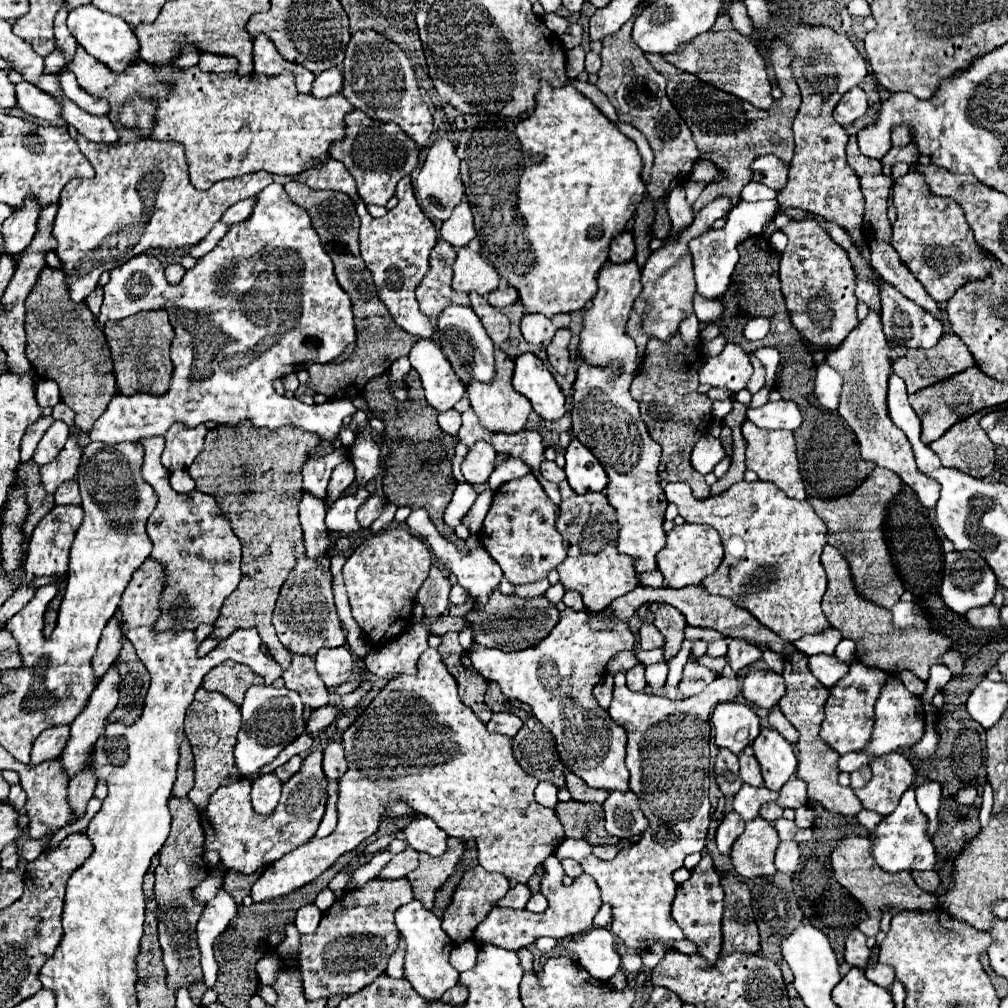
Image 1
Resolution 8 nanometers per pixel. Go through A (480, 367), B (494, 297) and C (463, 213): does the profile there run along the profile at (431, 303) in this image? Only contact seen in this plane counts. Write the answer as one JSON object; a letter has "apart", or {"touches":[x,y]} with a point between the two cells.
{"A":{"touches":[450,305]},"B":"apart","C":{"touches":[447,242]}}

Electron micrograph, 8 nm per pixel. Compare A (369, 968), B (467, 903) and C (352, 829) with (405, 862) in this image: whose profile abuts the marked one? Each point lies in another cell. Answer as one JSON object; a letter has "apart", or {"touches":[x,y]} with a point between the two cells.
{"A":{"touches":[391,878]},"B":"apart","C":"apart"}

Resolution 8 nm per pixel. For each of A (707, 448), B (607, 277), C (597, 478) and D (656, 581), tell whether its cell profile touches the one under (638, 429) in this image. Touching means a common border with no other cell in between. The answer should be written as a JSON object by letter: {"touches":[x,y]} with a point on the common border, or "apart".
{"A":"apart","B":{"touches":[595,365]},"C":{"touches":[596,458]},"D":{"touches":[647,571]}}

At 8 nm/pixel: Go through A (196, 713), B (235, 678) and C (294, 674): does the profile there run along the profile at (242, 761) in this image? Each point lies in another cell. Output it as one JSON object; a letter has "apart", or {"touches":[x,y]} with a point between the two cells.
{"A":{"touches":[236,743]},"B":{"touches":[247,690]},"C":{"touches":[297,693]}}

